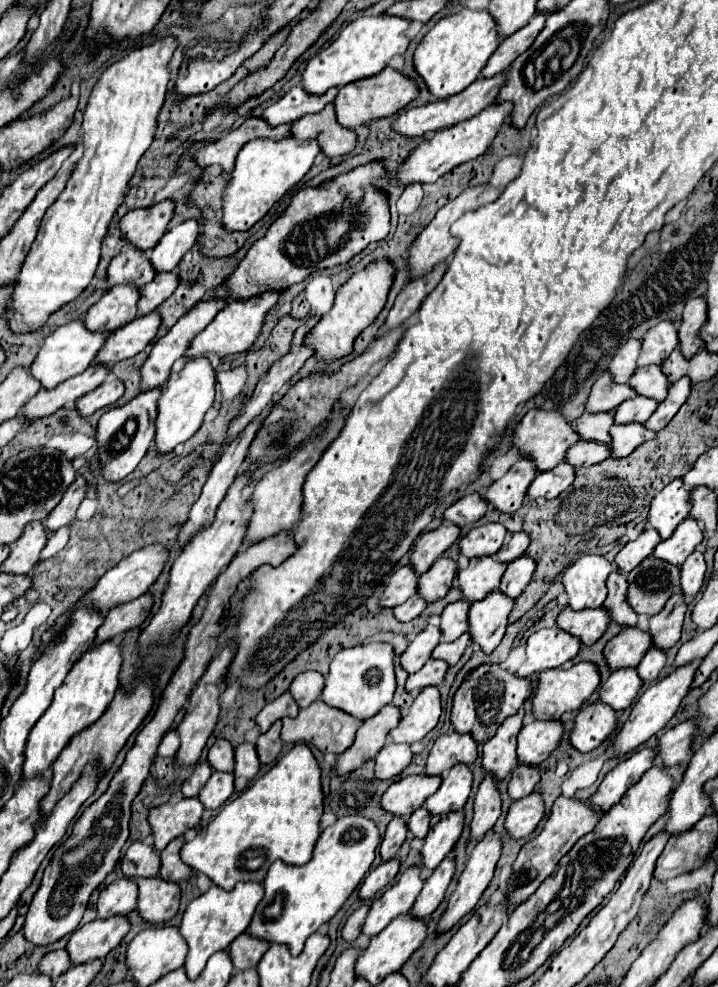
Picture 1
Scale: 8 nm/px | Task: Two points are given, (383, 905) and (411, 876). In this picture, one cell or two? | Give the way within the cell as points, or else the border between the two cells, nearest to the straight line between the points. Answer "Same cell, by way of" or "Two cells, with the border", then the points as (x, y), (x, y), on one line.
Same cell, by way of (398, 890)

